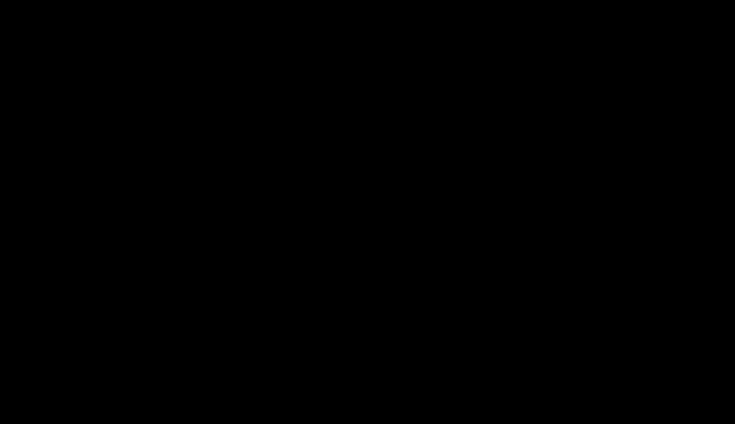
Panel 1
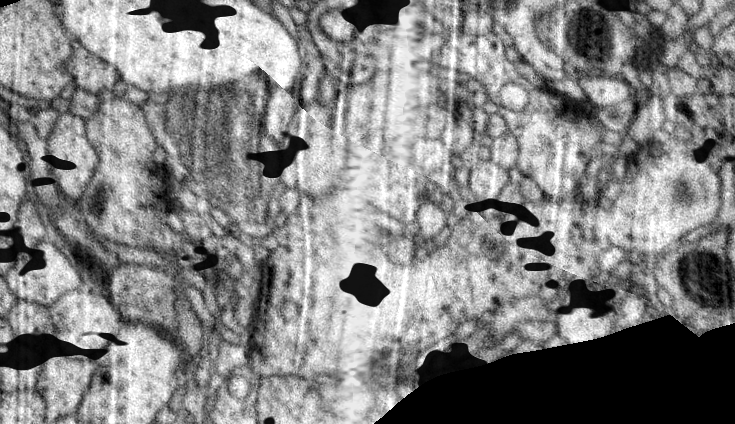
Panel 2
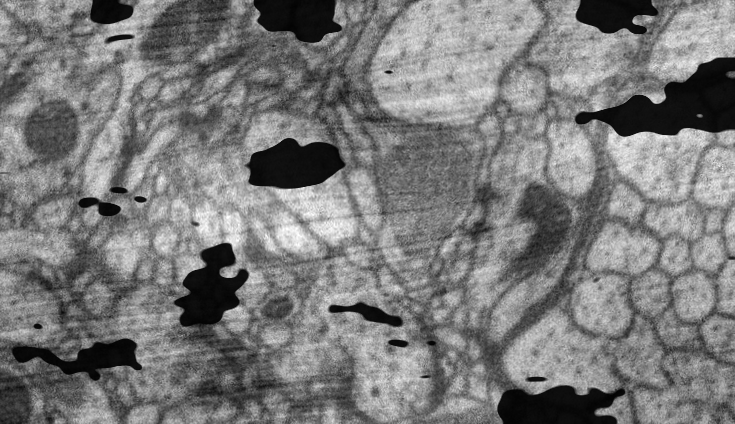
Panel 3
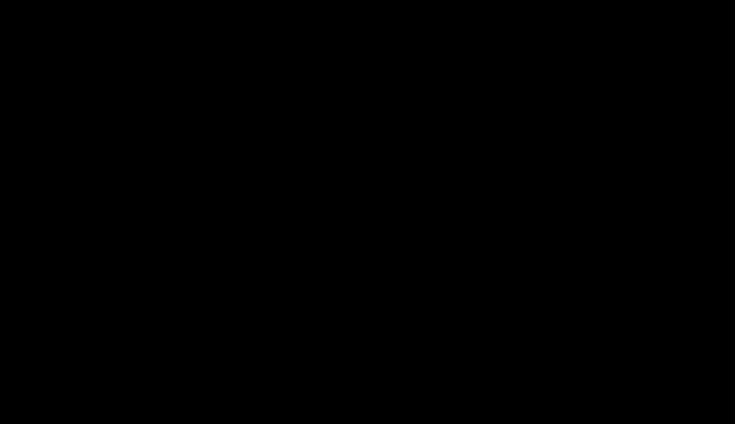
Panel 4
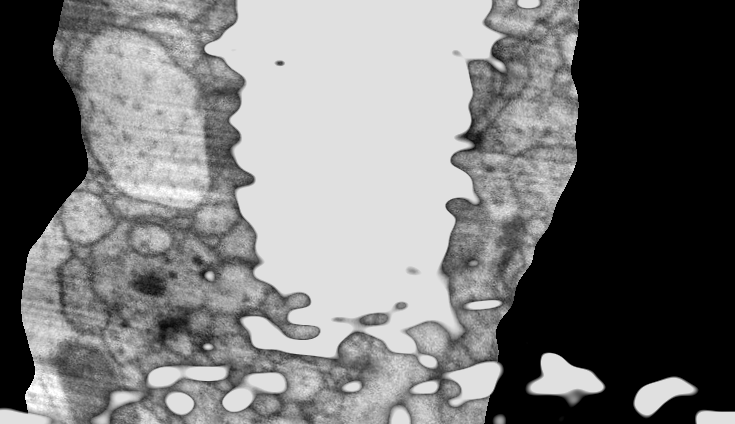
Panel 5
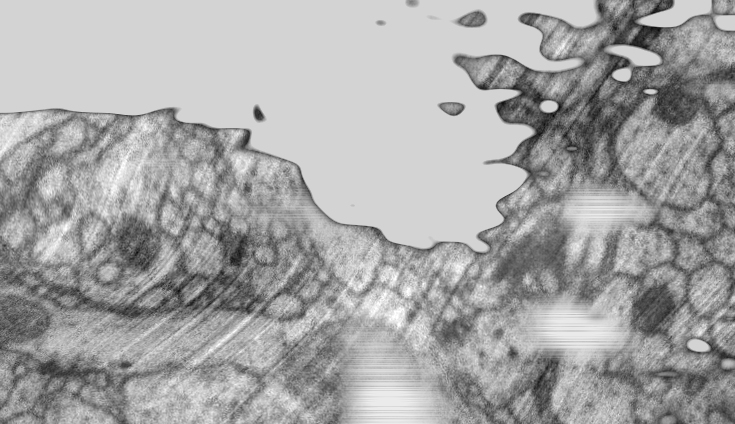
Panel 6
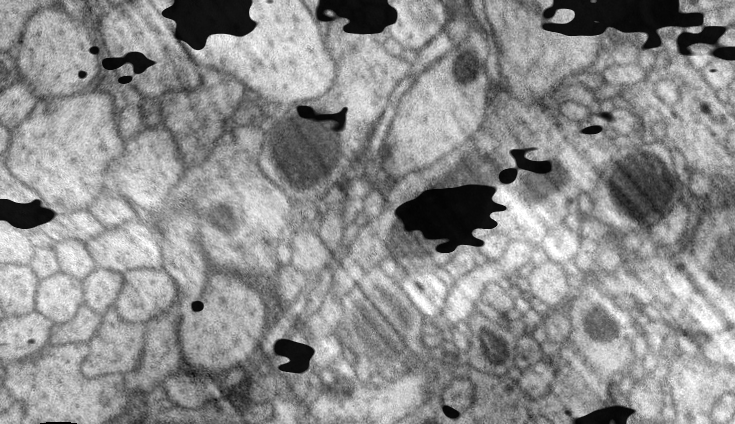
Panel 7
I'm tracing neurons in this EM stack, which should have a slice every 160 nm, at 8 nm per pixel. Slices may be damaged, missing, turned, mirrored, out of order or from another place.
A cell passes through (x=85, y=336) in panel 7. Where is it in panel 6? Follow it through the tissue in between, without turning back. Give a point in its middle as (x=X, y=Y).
(x=688, y=332)

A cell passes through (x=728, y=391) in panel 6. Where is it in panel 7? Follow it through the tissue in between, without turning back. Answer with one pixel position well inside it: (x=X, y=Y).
(x=48, y=380)

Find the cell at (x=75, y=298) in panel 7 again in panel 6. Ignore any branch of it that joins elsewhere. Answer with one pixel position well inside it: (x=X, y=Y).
(x=709, y=285)

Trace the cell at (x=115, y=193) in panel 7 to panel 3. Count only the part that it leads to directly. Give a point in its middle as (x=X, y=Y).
(x=623, y=202)

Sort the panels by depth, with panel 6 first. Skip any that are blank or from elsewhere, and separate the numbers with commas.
6, 5, 2, 3, 7

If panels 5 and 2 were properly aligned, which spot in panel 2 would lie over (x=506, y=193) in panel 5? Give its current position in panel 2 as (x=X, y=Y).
(x=303, y=374)

